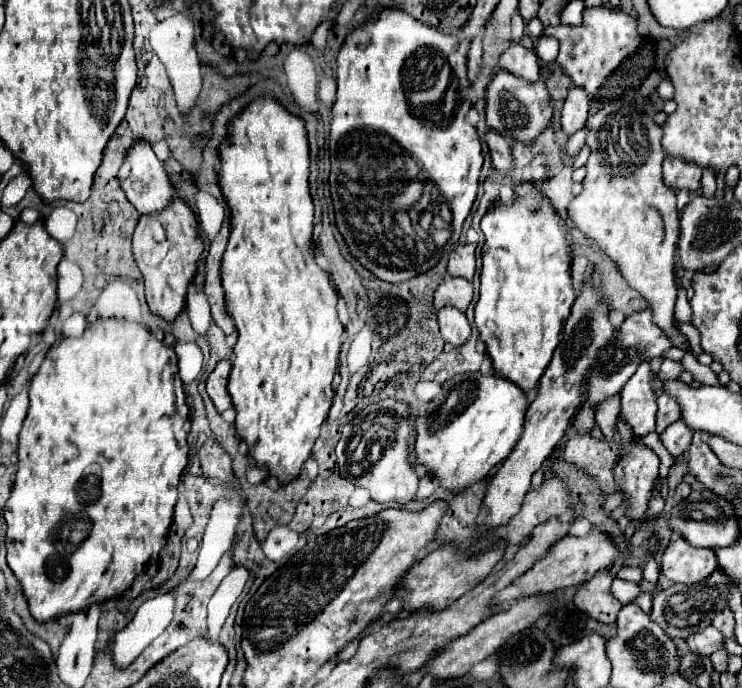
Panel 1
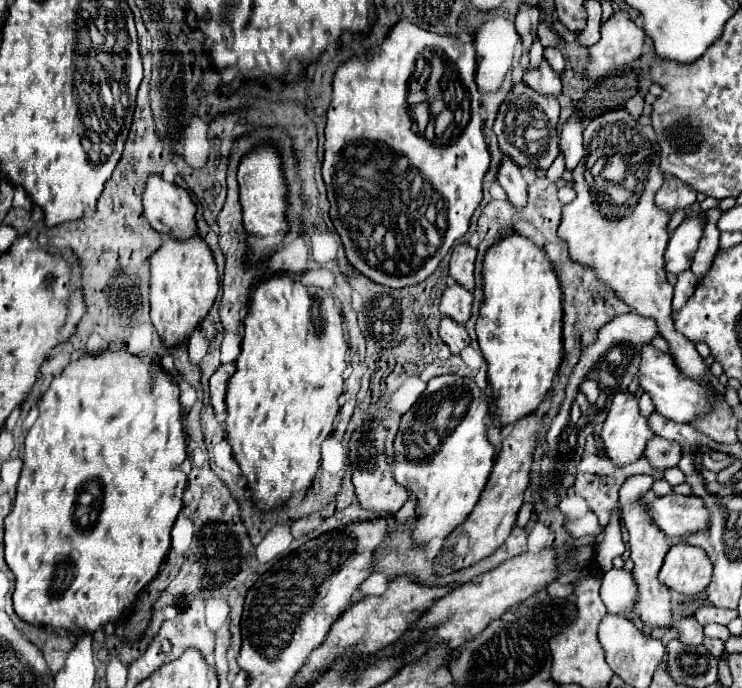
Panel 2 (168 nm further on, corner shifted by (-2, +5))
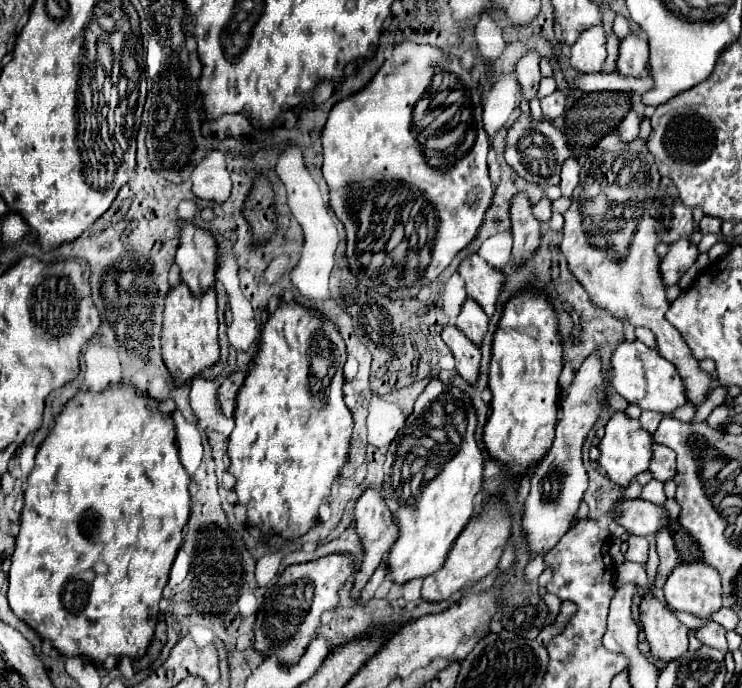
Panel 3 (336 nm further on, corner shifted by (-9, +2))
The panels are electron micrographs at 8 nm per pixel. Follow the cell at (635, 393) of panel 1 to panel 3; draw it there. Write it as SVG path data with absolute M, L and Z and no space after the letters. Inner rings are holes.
M615 412L611 416L611 420L607 422L605 426L605 436L601 438L599 442L599 468L601 472L611 480L615 482L617 486L629 486L629 482L645 472L649 468L649 460L651 460L651 434L647 430L641 428L639 420L631 420L627 418L623 412Z

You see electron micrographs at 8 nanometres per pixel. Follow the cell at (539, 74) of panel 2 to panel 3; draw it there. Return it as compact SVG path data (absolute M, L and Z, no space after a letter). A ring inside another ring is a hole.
M555 90L553 94L549 94L547 98L541 100L541 108L543 108L543 118L545 120L557 120L563 116L565 112L565 94L561 90Z

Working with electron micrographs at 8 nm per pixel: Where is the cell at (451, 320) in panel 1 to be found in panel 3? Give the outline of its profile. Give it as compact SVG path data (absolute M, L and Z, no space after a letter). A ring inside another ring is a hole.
M445 326L443 330L443 340L451 348L455 362L457 362L457 374L469 382L475 384L479 378L479 364L481 364L481 352L475 348L471 340L463 336L455 326Z

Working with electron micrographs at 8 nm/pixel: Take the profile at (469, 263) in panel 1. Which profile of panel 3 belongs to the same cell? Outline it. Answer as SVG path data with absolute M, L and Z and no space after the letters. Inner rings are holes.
M471 254L461 262L459 274L467 282L467 296L475 300L485 310L487 316L493 316L495 304L499 298L499 290L505 282L503 272L487 264L477 254Z

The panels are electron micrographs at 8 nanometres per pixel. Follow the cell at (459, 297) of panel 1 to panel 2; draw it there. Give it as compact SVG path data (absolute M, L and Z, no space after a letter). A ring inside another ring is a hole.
M458 283L450 285L442 293L440 301L440 313L444 317L452 317L456 323L464 325L470 319L470 309L472 309L472 293L460 287Z

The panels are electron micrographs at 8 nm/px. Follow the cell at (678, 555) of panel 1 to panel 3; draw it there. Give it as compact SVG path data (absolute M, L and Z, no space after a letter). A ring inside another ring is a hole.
M705 562L679 564L663 590L671 610L687 612L703 620L709 620L723 606L719 572Z

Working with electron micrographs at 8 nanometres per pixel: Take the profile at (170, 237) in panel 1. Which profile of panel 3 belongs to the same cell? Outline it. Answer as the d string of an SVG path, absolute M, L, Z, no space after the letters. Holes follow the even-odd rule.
M185 284L173 288L165 300L163 312L163 330L161 330L163 362L173 378L175 386L191 382L205 368L211 368L219 362L219 342L217 342L217 298L209 290L201 298L195 298Z

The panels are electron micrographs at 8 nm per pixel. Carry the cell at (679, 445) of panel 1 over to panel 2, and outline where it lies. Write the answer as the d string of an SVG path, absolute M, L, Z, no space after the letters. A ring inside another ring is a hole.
M656 435L648 441L644 453L656 469L670 469L676 467L680 461L680 445L676 445L676 441L668 441Z

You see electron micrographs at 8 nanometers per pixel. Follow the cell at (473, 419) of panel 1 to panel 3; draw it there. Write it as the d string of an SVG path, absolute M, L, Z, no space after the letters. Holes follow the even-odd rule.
M433 378L417 398L405 426L391 442L385 460L381 496L389 504L387 508L391 508L393 520L399 526L399 538L395 540L387 556L387 570L393 584L403 584L413 578L425 578L437 572L445 564L455 538L467 526L473 514L473 500L481 492L483 484L483 454L475 442L475 424L477 416L469 396L455 386L443 384Z

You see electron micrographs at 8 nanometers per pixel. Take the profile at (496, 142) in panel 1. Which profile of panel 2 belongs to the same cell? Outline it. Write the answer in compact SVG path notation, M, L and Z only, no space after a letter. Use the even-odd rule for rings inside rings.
M502 157L502 163L498 167L498 175L496 175L498 183L504 187L508 199L512 201L512 205L516 207L524 207L526 205L526 181L522 179L520 167L514 161L508 161L508 157Z

